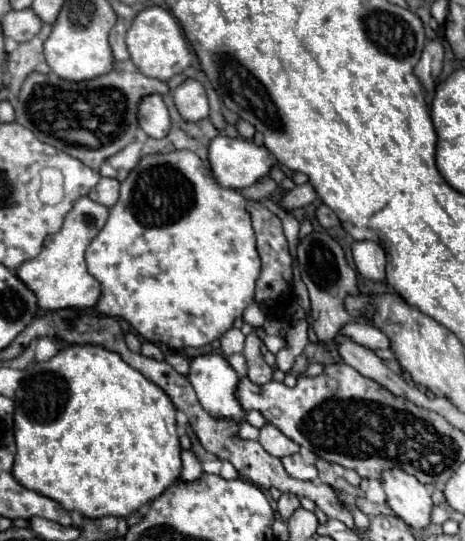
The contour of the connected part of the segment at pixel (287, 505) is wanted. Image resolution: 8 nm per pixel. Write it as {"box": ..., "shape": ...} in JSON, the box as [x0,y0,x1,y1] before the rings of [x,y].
{"box":[278,493,300,521],"shape":[[[282,493],[282,497],[278,499],[278,513],[280,517],[286,521],[290,517],[290,513],[294,513],[294,509],[300,507],[300,501],[296,495],[292,493]]]}

